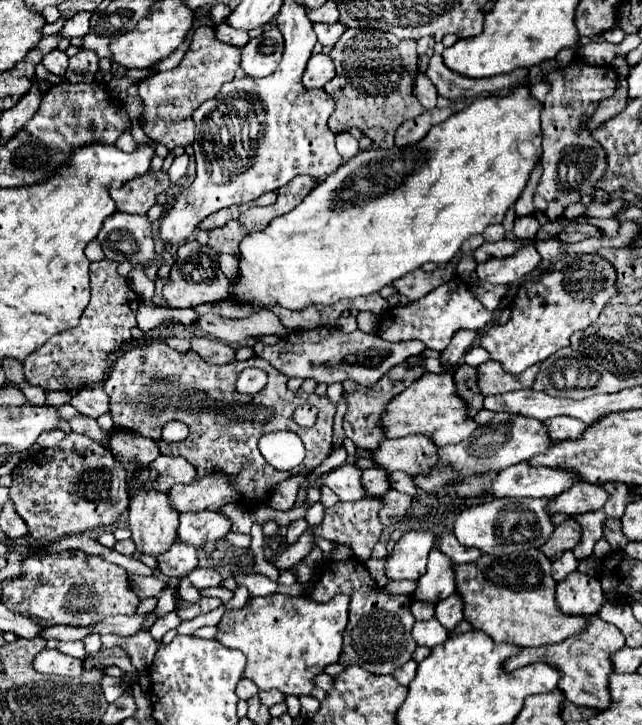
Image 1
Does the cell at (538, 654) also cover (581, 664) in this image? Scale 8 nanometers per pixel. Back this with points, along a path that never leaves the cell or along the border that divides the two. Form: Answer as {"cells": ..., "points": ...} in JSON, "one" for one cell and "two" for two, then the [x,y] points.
{"cells":"one","points":[[576,658]]}

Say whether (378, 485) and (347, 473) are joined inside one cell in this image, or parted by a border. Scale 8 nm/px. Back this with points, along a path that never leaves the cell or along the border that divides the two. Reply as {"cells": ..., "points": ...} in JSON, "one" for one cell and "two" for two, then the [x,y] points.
{"cells":"two","points":[[354,460],[354,462],[361,468],[361,471],[363,472],[361,477],[361,483],[362,486],[364,486],[365,491],[369,494],[369,497]]}

